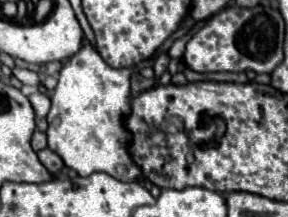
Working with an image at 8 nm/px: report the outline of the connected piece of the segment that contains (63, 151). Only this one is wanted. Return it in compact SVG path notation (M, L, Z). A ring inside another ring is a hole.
M82 38L82 48L68 58L58 76L52 108L48 112L48 148L80 176L106 172L122 182L136 180L140 168L130 160L130 134L122 126L122 116L130 112L130 76L140 67L153 64L154 59L148 58L132 68L112 68L102 60L90 40Z

